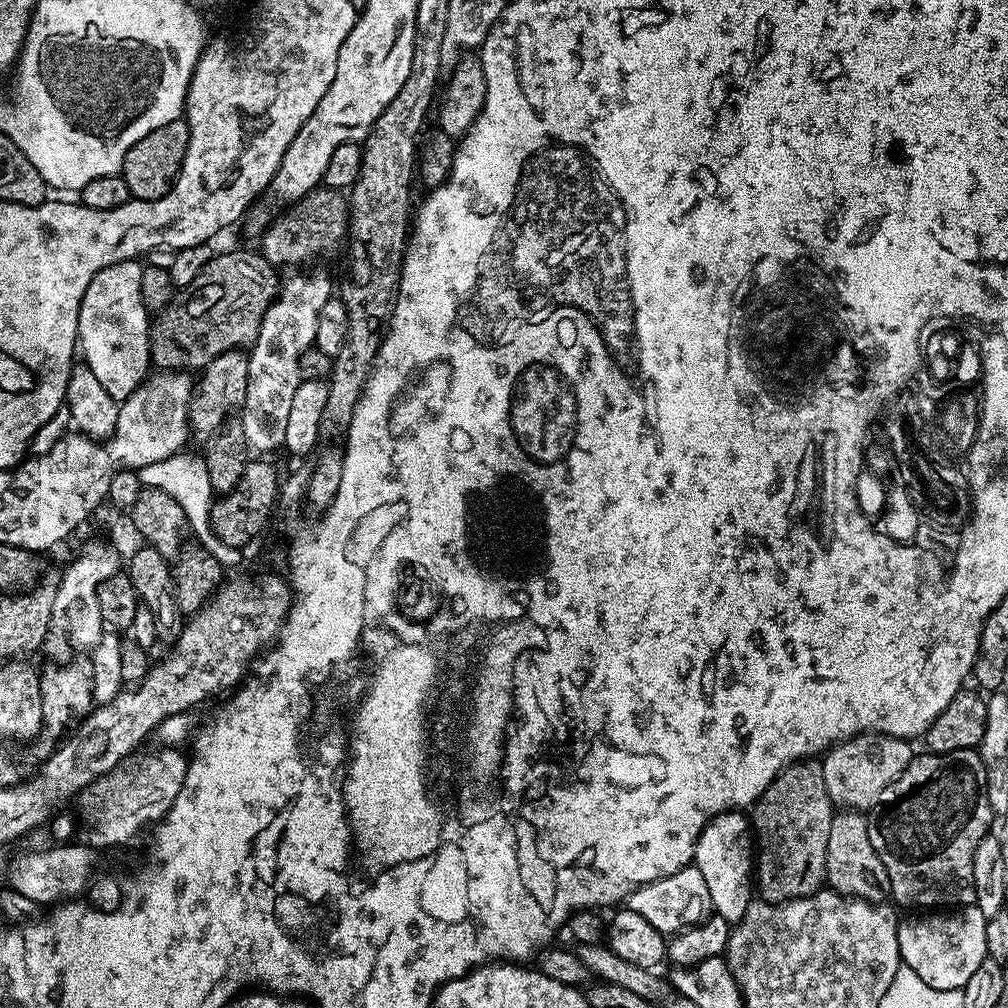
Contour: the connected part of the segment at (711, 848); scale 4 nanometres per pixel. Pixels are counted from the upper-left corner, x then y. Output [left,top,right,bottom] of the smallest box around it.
[694,811,754,926]

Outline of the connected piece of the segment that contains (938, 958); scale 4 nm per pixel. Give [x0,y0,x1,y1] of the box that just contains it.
[898,906,988,990]

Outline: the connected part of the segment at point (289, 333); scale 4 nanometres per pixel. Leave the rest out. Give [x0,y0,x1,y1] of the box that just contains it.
[238,270,334,454]

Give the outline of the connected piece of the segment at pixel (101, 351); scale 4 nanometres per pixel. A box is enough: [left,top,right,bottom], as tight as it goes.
[78,259,152,402]

